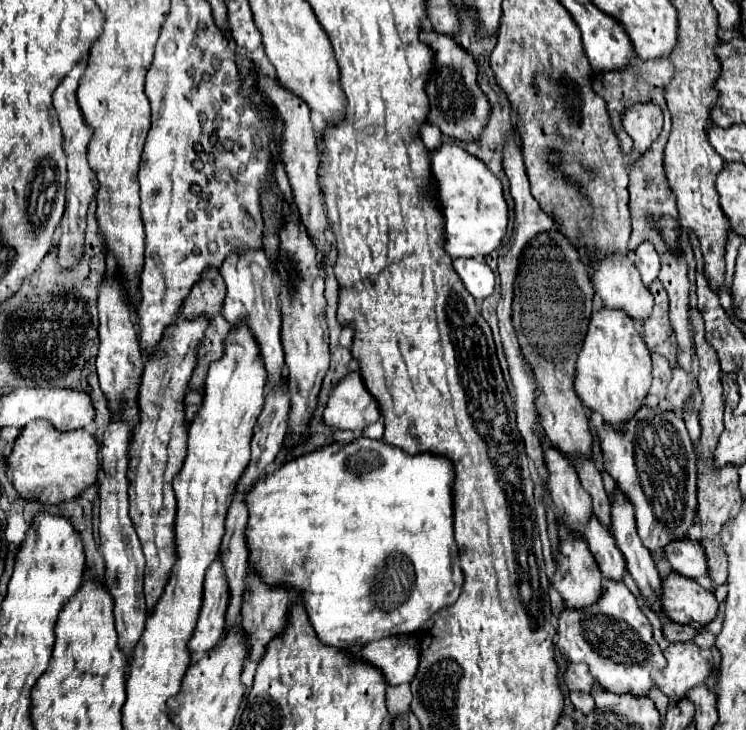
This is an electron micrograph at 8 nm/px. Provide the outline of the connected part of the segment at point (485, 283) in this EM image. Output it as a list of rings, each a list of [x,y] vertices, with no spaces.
[[[454,259],[454,269],[464,281],[470,295],[476,299],[486,299],[494,293],[496,277],[486,261],[478,259]]]

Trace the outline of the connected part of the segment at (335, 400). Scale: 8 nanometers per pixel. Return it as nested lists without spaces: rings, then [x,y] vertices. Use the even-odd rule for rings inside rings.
[[[360,371],[348,373],[332,391],[324,419],[330,427],[342,431],[358,431],[380,417],[380,405],[366,389]]]

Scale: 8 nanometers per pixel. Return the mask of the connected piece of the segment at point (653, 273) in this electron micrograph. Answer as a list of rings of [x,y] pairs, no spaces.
[[[642,241],[636,247],[634,257],[636,257],[636,269],[640,271],[644,285],[650,285],[658,277],[658,271],[660,271],[660,257],[654,245],[650,241]]]

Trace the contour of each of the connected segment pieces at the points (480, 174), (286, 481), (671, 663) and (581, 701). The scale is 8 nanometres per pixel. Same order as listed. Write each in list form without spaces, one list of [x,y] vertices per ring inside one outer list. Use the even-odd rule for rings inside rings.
[[[452,141],[432,151],[432,173],[438,181],[438,199],[446,215],[446,247],[450,257],[486,257],[500,247],[508,231],[508,203],[500,179],[484,161]]]
[[[358,437],[352,443],[332,443],[332,445],[320,447],[312,453],[304,453],[296,459],[286,461],[276,473],[260,479],[260,483],[256,483],[256,487],[252,487],[252,495],[248,495],[250,567],[254,567],[256,573],[260,573],[260,577],[266,583],[286,585],[286,587],[292,585],[302,595],[310,623],[316,629],[316,635],[324,645],[350,649],[356,643],[368,643],[360,653],[356,653],[356,657],[380,667],[390,685],[408,683],[414,679],[418,665],[420,665],[420,641],[414,635],[404,635],[404,633],[418,631],[424,623],[430,621],[430,617],[436,611],[440,611],[442,607],[454,605],[456,599],[460,597],[460,591],[464,585],[464,573],[460,567],[460,549],[454,539],[454,481],[456,481],[456,473],[454,473],[452,461],[448,457],[436,455],[436,453],[410,455],[410,453],[404,453],[400,447],[382,443],[382,439]]]
[[[672,643],[664,649],[664,657],[668,661],[666,669],[656,671],[652,677],[656,679],[656,687],[674,701],[684,699],[690,689],[706,685],[714,673],[712,663],[702,657],[696,643]]]
[[[574,691],[574,693],[570,693],[570,699],[572,699],[574,707],[576,707],[578,711],[582,711],[582,713],[590,713],[590,711],[594,711],[594,707],[596,707],[592,695],[584,695],[584,693],[576,693],[576,691]]]

